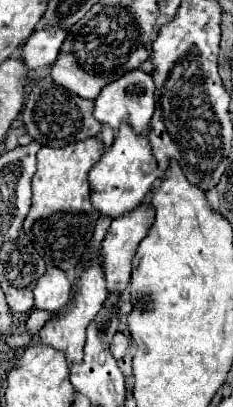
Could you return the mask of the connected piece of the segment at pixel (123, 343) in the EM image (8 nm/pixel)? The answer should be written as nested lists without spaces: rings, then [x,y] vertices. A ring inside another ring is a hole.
[[[116,333],[116,335],[114,335],[114,341],[112,341],[112,345],[110,345],[110,351],[112,351],[114,359],[122,359],[122,357],[126,355],[128,347],[130,347],[128,337],[122,335],[122,333]]]

